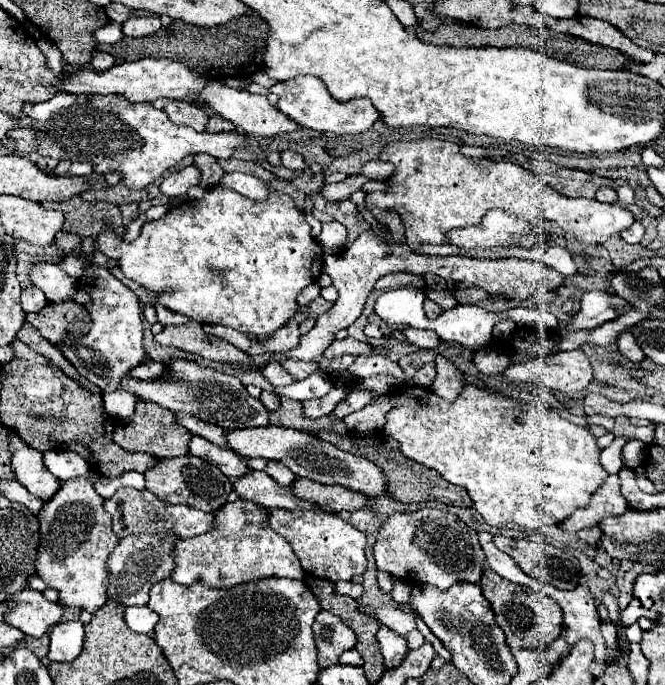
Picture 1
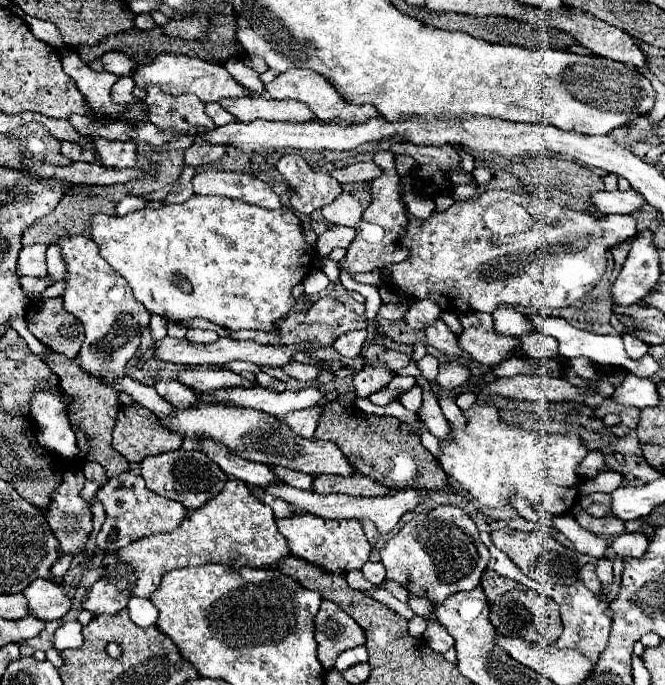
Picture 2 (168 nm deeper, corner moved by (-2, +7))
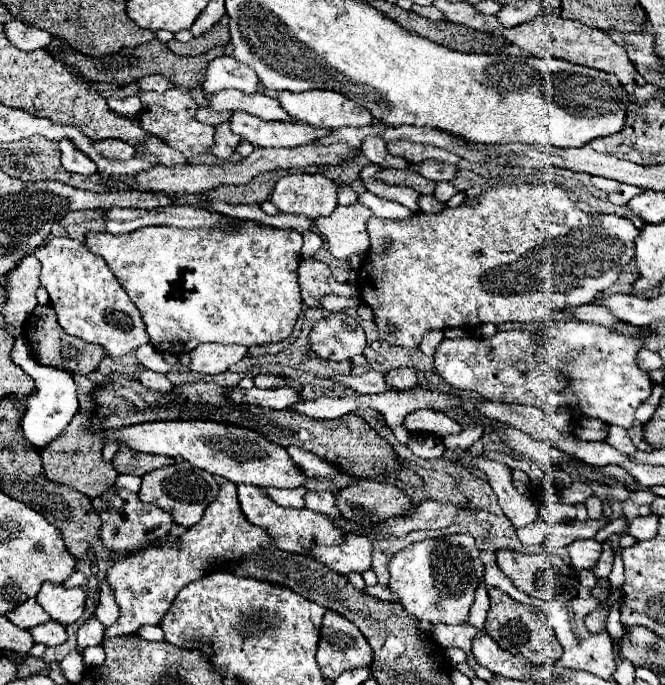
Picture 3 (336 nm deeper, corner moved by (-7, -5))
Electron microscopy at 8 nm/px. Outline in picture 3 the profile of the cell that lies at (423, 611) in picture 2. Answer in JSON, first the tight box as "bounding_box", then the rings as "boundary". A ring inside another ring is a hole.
{"bounding_box":[432,624,476,654],"boundary":[[[434,624],[432,626],[432,634],[434,640],[442,646],[442,648],[460,648],[466,654],[472,654],[472,636],[476,636],[476,628],[470,626],[448,626],[448,624]]]}

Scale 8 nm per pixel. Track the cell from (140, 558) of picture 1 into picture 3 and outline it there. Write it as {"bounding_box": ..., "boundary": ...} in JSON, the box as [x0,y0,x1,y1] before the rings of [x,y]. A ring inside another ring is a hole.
{"bounding_box":[78,616,106,650],"boundary":[[[90,616],[80,628],[78,628],[78,650],[86,648],[86,646],[96,646],[102,642],[104,638],[104,630],[106,626],[96,618]]]}

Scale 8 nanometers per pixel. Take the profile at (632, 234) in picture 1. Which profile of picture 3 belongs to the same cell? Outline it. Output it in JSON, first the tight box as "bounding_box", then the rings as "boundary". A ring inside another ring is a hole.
{"bounding_box":[360,184,638,348],"boundary":[[[512,184],[512,186],[500,186],[488,192],[482,192],[476,198],[474,206],[458,206],[458,208],[446,208],[438,214],[424,214],[416,212],[412,218],[404,220],[384,220],[384,218],[370,218],[368,220],[368,234],[370,234],[370,252],[366,254],[364,266],[360,270],[360,296],[362,300],[372,308],[374,320],[380,332],[380,338],[388,340],[394,346],[406,346],[406,348],[418,348],[424,332],[428,328],[472,328],[478,324],[502,324],[502,322],[544,322],[552,312],[562,312],[564,308],[574,308],[582,304],[590,304],[596,300],[598,294],[608,290],[616,278],[622,266],[626,266],[634,258],[634,238],[638,236],[638,228],[628,220],[614,214],[602,214],[602,216],[590,216],[584,214],[580,208],[572,204],[564,188],[548,186],[548,184]],[[384,242],[390,242],[388,248]],[[390,324],[396,326],[396,332],[390,332]]]}

